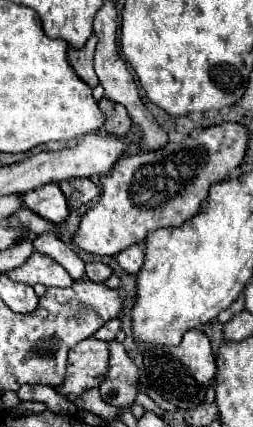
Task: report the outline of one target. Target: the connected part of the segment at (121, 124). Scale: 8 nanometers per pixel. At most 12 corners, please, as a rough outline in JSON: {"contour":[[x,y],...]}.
{"contour":[[102,98],[98,106],[106,114],[106,132],[122,136],[132,120],[124,106]]}

